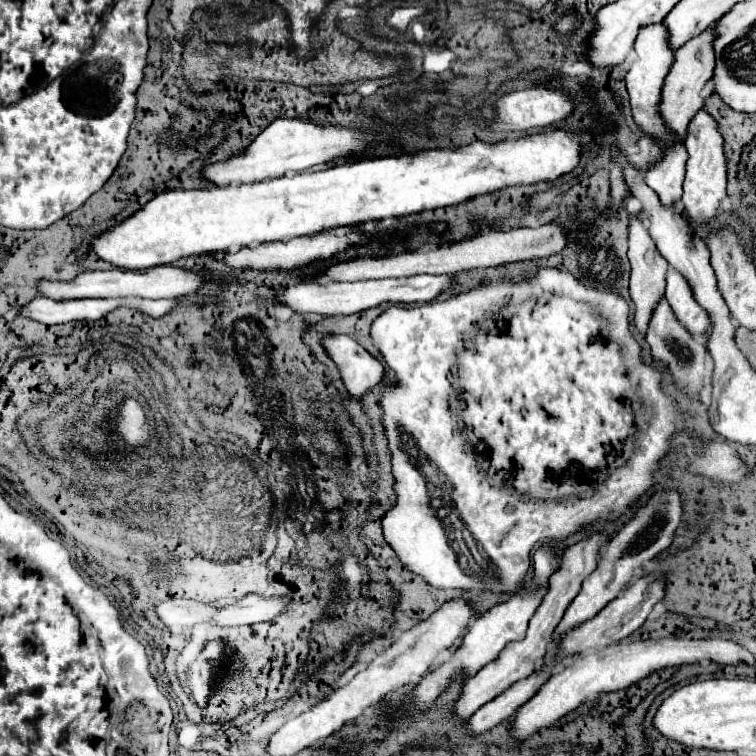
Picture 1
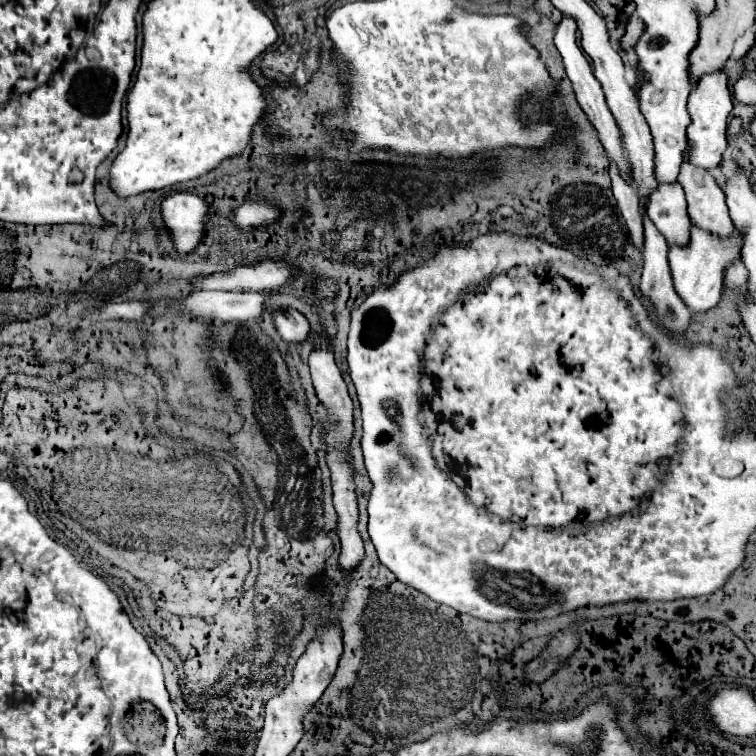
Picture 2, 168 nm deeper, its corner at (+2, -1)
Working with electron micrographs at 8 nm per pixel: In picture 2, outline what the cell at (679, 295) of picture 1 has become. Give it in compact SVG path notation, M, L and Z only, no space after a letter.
M692 225L688 247L670 247L668 259L670 259L674 287L692 313L704 313L718 305L722 297L722 287L724 287L724 267L732 259L740 257L740 251L744 245L742 241L744 241L744 233L740 229L734 229L732 235L722 241L718 235L712 235L710 231L704 231Z

